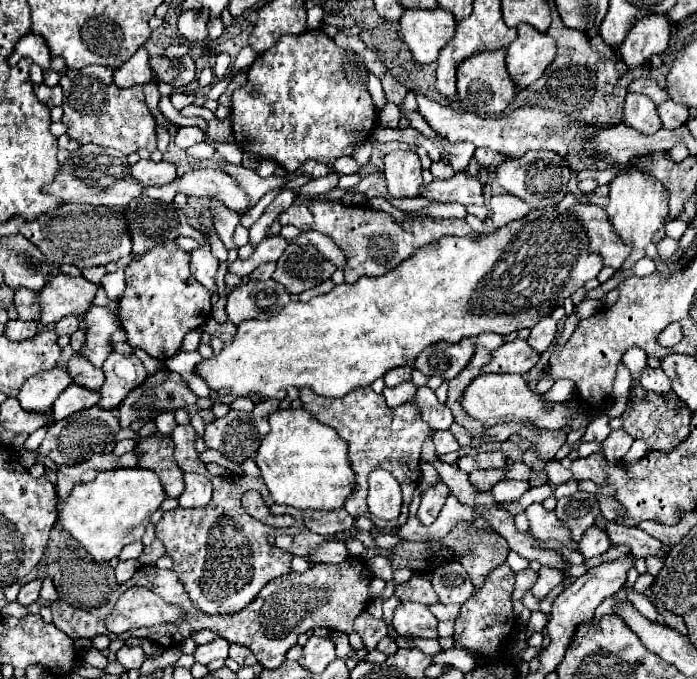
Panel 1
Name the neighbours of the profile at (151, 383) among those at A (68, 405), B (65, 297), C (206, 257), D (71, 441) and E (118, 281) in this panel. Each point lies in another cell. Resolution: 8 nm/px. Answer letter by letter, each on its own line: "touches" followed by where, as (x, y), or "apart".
A: apart
B: apart
C: apart
D: touches (118, 419)
E: apart

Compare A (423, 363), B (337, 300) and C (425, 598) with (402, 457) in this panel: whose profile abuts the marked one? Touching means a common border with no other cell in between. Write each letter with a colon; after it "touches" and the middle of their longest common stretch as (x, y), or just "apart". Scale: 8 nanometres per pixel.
A: apart
B: touches (330, 396)
C: apart

